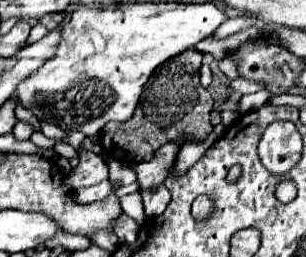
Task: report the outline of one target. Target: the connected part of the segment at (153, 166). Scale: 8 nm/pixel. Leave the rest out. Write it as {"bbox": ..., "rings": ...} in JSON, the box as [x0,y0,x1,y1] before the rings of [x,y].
{"bbox":[134,139,178,189],"rings":[[[176,139],[176,143],[168,143],[168,145],[160,147],[160,151],[156,151],[156,159],[136,163],[134,171],[138,173],[140,189],[162,185],[164,177],[166,177],[164,173],[168,171],[170,163],[172,163],[172,159],[176,159],[176,155],[178,155],[178,139]]]}

